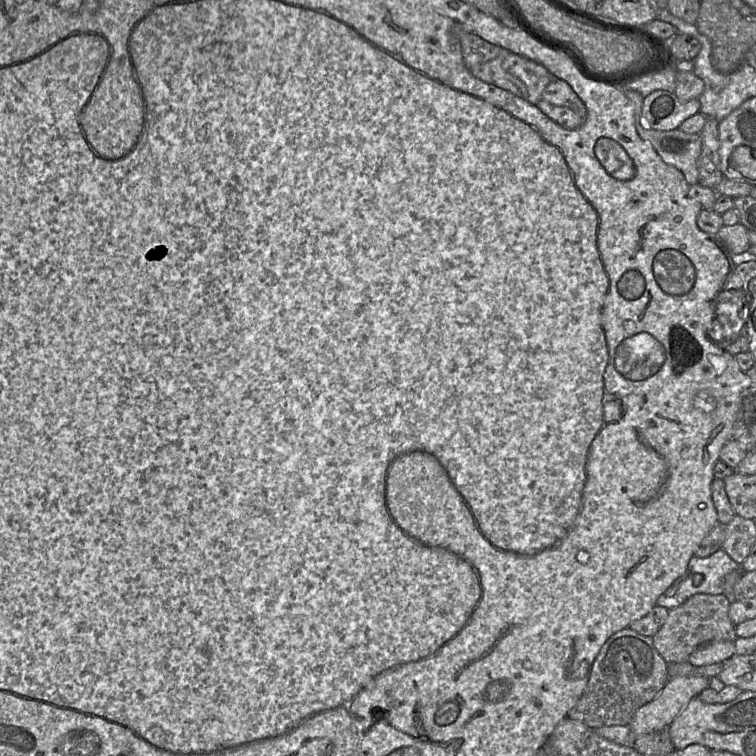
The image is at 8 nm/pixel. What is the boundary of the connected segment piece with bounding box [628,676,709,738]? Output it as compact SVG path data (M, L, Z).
M694 676L669 678L660 693L641 706L628 727L632 735L641 735L667 728L686 708L690 700L707 689L709 679Z

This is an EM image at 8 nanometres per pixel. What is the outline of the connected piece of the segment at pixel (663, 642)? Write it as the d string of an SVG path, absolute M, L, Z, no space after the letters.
M695 594L680 606L668 611L666 621L652 637L658 654L667 664L687 662L689 656L701 645L710 642L734 642L737 638L735 625L731 622L728 611L731 596L724 594Z

